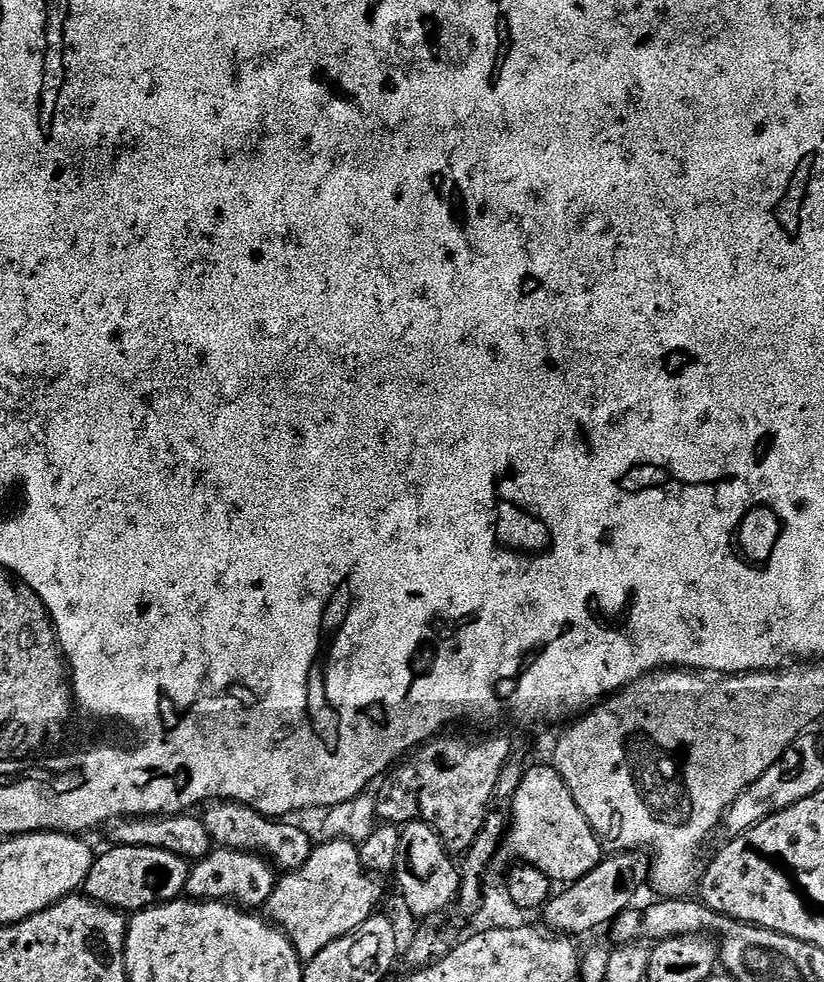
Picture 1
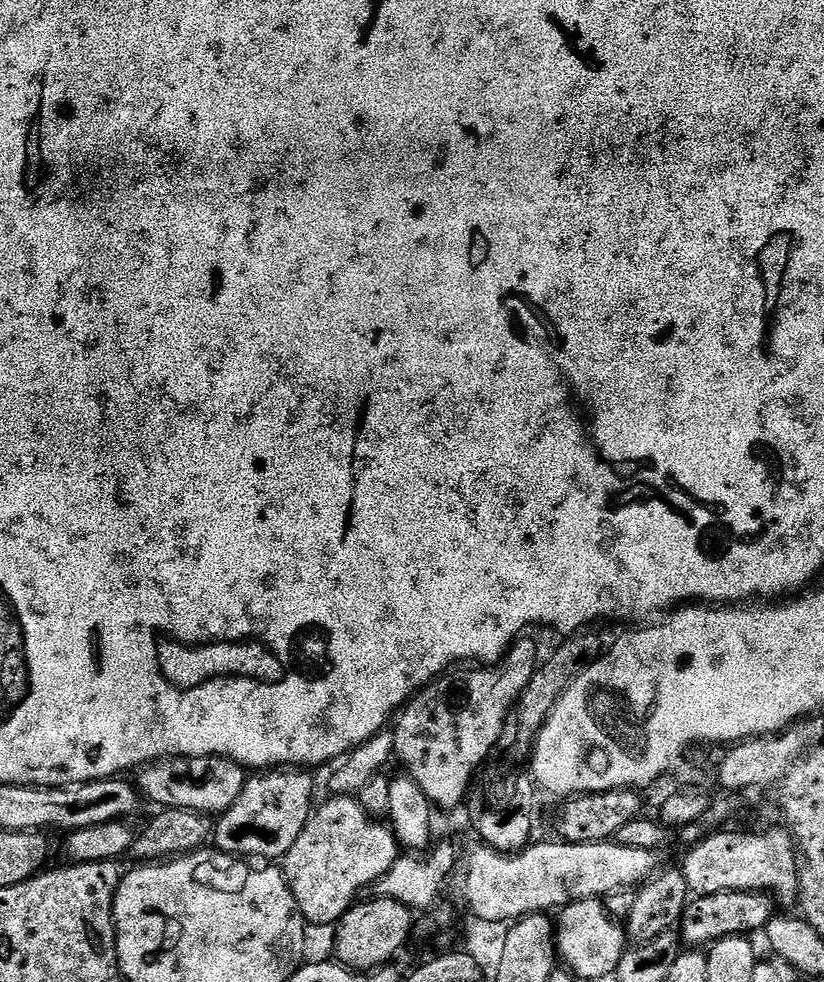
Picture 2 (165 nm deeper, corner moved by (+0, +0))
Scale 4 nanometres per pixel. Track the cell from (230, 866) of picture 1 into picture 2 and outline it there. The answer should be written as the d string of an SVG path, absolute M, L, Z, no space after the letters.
M264 770L259 774L252 774L245 779L242 794L215 821L214 844L221 852L235 854L240 858L252 858L248 856L265 856L265 861L276 862L298 842L298 834L306 826L306 822L312 816L314 803L312 804L312 780L304 770Z

